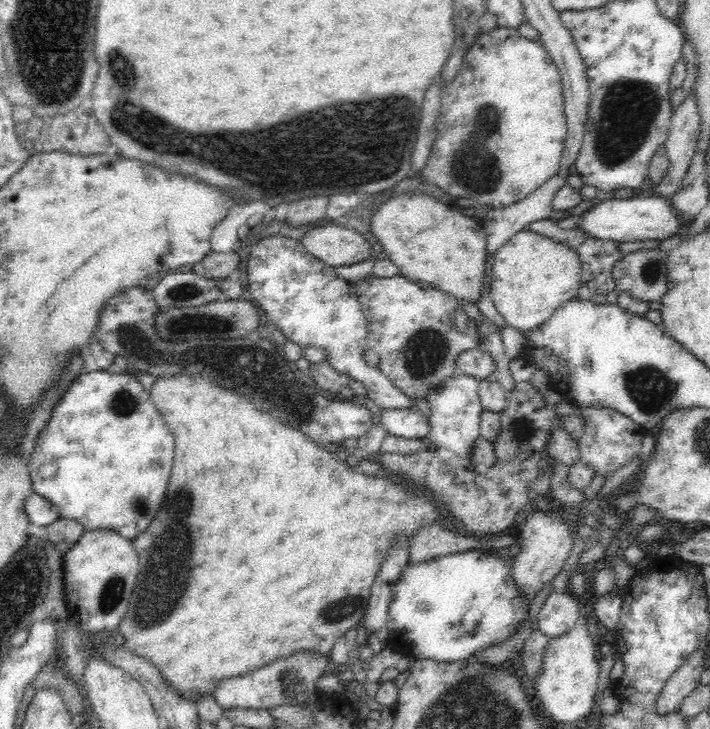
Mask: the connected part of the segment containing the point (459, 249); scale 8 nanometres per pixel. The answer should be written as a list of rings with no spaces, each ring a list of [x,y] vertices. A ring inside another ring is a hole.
[[[416,192],[396,194],[378,206],[378,210],[370,218],[369,231],[375,236],[376,248],[384,251],[388,260],[394,262],[400,274],[410,278],[412,282],[419,280],[423,285],[435,287],[458,300],[477,302],[481,295],[481,287],[487,261],[486,233],[480,219],[464,215],[457,206],[449,202],[438,202],[442,198],[432,197]]]

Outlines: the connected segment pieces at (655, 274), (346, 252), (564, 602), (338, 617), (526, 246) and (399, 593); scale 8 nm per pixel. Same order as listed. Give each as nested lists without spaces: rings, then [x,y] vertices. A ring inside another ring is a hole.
[[[659,248],[623,254],[613,267],[617,292],[647,302],[660,300],[667,292],[667,258],[667,252]]]
[[[331,221],[308,227],[300,239],[304,249],[330,267],[357,265],[376,254],[362,235],[348,226],[340,227]]]
[[[552,591],[537,616],[537,628],[547,637],[555,637],[570,630],[577,623],[581,618],[578,611],[578,603],[570,593]]]
[[[184,372],[176,376],[156,376],[148,392],[152,403],[157,406],[175,438],[174,468],[172,468],[172,476],[166,492],[166,502],[164,502],[174,506],[164,506],[156,514],[148,530],[133,539],[140,558],[140,574],[137,576],[130,610],[120,622],[118,632],[124,636],[122,646],[153,662],[167,683],[190,701],[198,694],[213,694],[222,678],[246,674],[258,666],[268,664],[274,658],[290,656],[298,650],[315,650],[322,656],[329,656],[336,640],[362,623],[376,572],[384,562],[384,558],[388,556],[390,548],[394,546],[392,540],[404,538],[404,536],[412,540],[420,530],[430,528],[430,525],[446,527],[446,520],[441,520],[442,515],[439,512],[440,502],[433,500],[426,489],[404,483],[386,471],[366,475],[358,466],[348,465],[345,460],[339,459],[336,453],[328,452],[326,447],[321,446],[300,430],[280,422],[268,412],[256,410],[256,406],[248,398],[242,398],[230,390],[220,388],[218,384],[214,384],[212,380],[204,378],[201,374]]]
[[[524,228],[507,240],[493,258],[490,296],[511,328],[534,330],[559,306],[577,298],[581,288],[581,263],[576,251],[561,242]]]
[[[470,549],[464,552],[447,554],[446,556],[438,556],[438,558],[429,558],[418,564],[405,566],[400,578],[393,584],[392,596],[384,626],[386,643],[391,645],[397,653],[401,653],[405,657],[413,658],[414,660],[431,658],[438,662],[456,662],[480,652],[481,648],[502,642],[502,640],[508,638],[510,634],[514,634],[520,628],[522,622],[524,622],[524,618],[526,618],[526,614],[528,614],[529,607],[529,604],[526,605],[524,599],[520,597],[520,591],[518,591],[518,587],[514,585],[514,581],[510,577],[511,563],[512,558],[505,560],[501,553],[488,550],[474,551],[474,549]]]

